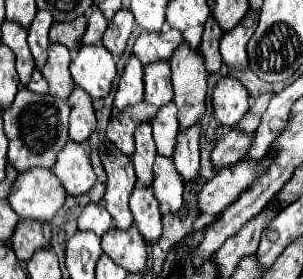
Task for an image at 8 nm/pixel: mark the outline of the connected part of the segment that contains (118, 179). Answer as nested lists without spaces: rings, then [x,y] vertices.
[[[111,141],[99,145],[99,157],[107,173],[107,187],[103,195],[105,207],[111,213],[113,223],[119,229],[127,229],[133,223],[133,215],[129,209],[129,195],[135,185],[131,157],[123,155]]]

